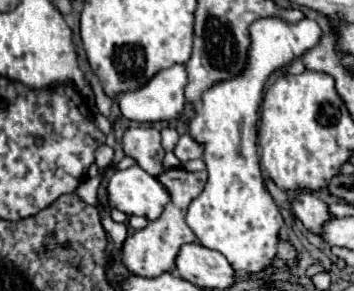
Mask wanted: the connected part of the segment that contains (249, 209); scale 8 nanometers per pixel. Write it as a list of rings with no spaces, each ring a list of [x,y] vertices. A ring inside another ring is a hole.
[[[268,17],[254,21],[250,35],[252,45],[244,73],[210,87],[190,123],[190,135],[206,145],[204,161],[208,167],[208,183],[190,203],[186,223],[204,247],[228,257],[238,275],[262,271],[272,265],[278,231],[284,223],[278,205],[262,181],[256,153],[256,121],[262,89],[272,71],[316,47],[320,43],[322,29],[310,19],[290,25],[278,17]]]

